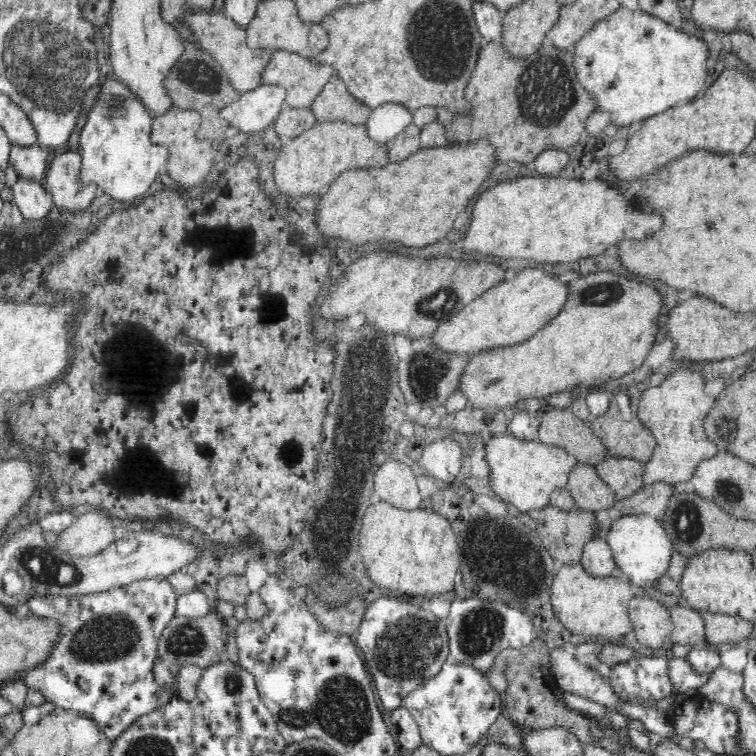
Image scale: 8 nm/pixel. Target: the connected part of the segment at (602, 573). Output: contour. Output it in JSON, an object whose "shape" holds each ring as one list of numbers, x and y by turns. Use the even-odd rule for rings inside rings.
{"shape":[[604,536,584,546,581,563,585,570,596,577,610,577,618,574,618,567,610,544]]}

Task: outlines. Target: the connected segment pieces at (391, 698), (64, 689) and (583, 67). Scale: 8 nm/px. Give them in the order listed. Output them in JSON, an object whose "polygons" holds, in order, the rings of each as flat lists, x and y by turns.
{"polygons":[[[380,598,374,602,355,640,373,678,379,702,386,710,400,706,407,692,430,680,451,655,446,619,398,598]],[[164,576,136,580,126,586,90,594,90,612,82,612,82,622,64,624,64,640,52,652,49,664,20,679,28,688,38,688,55,706,85,712,104,731,105,737,116,742,135,720,167,701,172,694,156,683,152,668,161,632,175,617,176,594]],[[621,6,606,19,599,21,574,46,574,66,578,78,590,93,596,95,598,107,610,108,610,113,619,122,627,125,651,117,670,105,681,104,694,98,702,90,708,76,708,44,705,38,698,38,694,32,675,28,660,17,654,17,644,9,629,10]]]}

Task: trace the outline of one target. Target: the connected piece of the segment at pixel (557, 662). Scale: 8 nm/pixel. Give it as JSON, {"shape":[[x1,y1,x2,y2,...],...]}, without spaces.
{"shape":[[551,646,549,656,551,671,558,688,580,695,584,693,584,697,610,708,618,708,625,704,625,700,615,695,610,687,599,678,599,674,591,670,586,671,584,665,580,664,578,659,570,652,566,652,564,648]]}

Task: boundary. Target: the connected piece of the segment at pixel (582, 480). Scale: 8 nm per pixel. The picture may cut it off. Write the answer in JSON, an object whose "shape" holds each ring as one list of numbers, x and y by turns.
{"shape":[[582,461,574,463,574,466,570,469,565,488,570,491,574,498,575,506,586,510,594,512,608,511,614,505,617,505,614,489,600,477,597,467,590,463]]}

